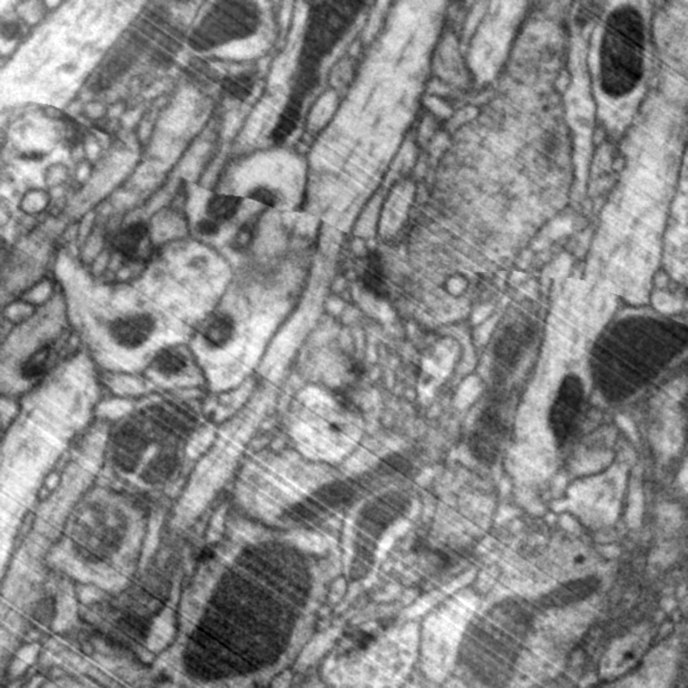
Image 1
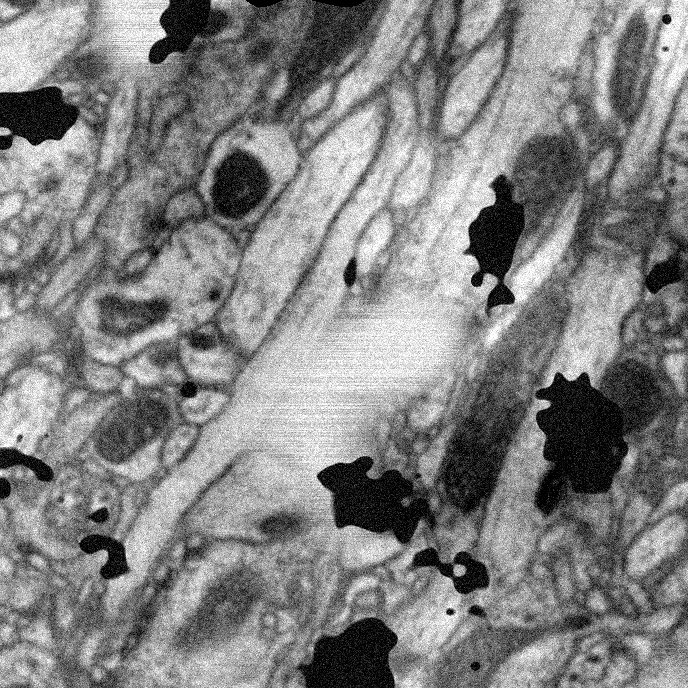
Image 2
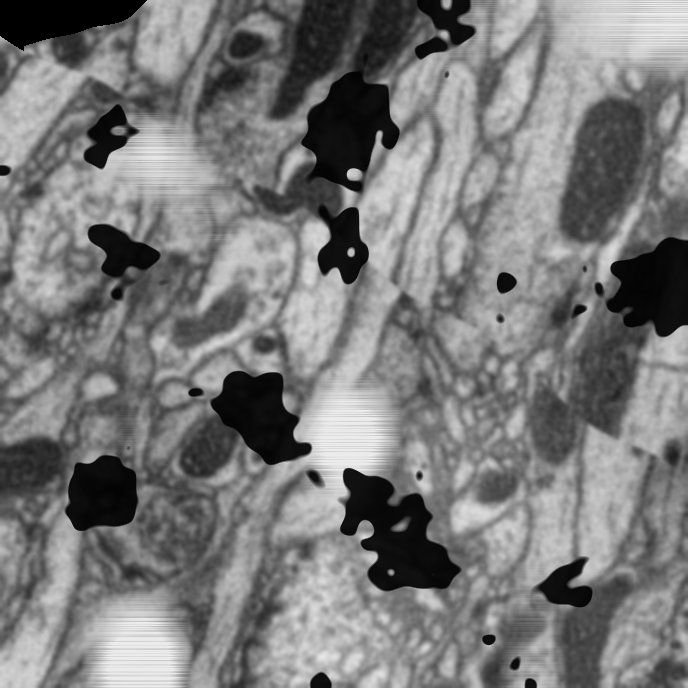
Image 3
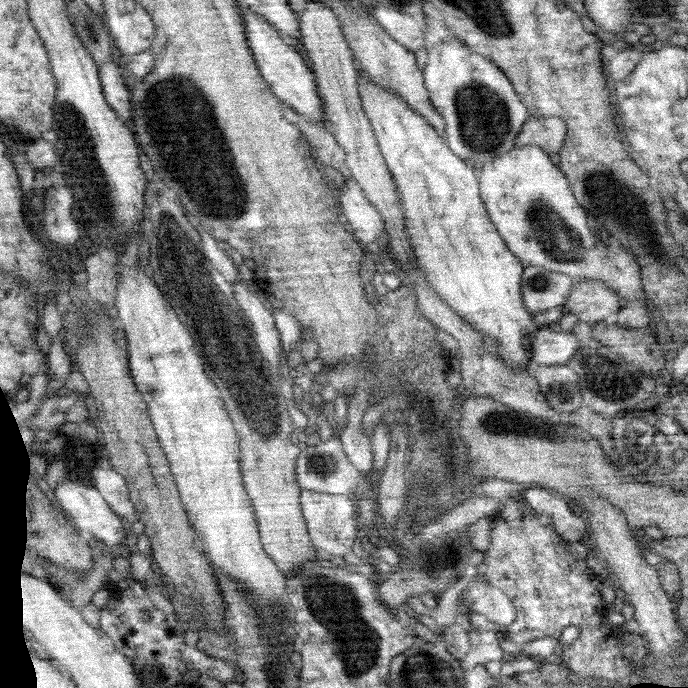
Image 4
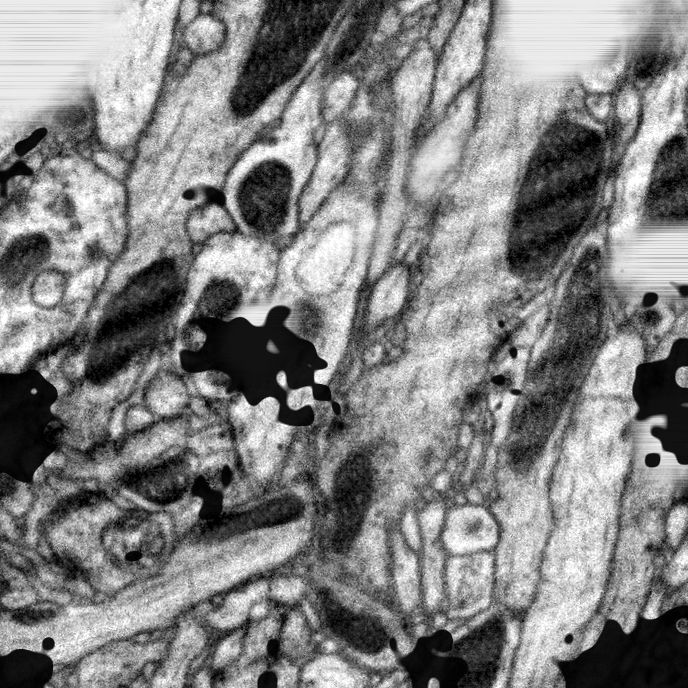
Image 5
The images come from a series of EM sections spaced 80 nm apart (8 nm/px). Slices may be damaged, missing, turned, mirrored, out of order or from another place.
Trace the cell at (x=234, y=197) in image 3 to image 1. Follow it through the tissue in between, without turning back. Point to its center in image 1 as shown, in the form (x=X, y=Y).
(x=167, y=225)

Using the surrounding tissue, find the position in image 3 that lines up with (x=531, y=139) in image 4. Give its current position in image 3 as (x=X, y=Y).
(x=239, y=203)

